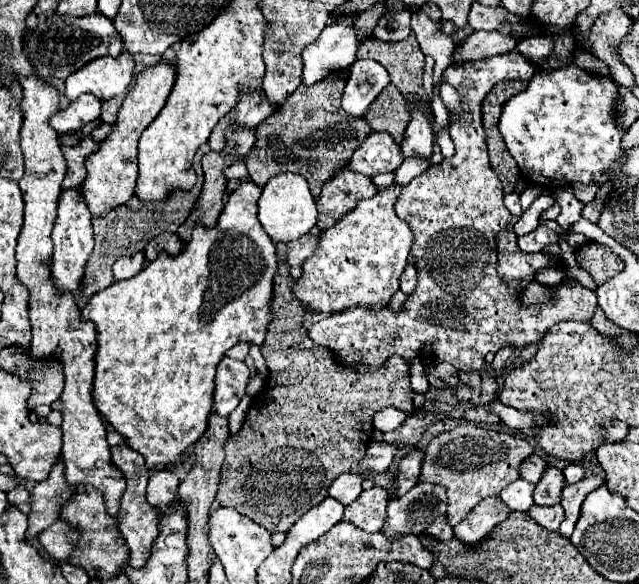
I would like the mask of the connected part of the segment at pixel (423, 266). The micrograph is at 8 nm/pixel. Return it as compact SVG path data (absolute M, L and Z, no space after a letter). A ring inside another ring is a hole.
M516 50L476 62L464 62L458 64L456 68L448 68L444 72L444 80L460 92L460 112L452 116L450 124L450 138L456 146L456 154L450 160L440 162L438 166L430 166L424 170L420 176L416 176L408 186L402 188L400 196L396 198L396 214L408 222L414 234L412 242L412 256L414 264L418 268L418 284L414 292L408 296L400 312L390 310L390 306L384 306L380 310L374 308L348 308L344 312L332 314L308 328L308 336L320 344L326 346L328 350L334 352L336 360L344 366L358 368L358 366L368 366L368 368L380 368L386 364L390 356L402 356L406 364L410 364L416 358L428 358L424 354L424 346L430 342L432 346L432 356L430 362L448 362L456 370L464 372L486 372L486 362L484 356L488 352L498 352L504 346L528 346L546 334L546 330L562 320L576 320L576 322L590 322L594 310L596 310L596 292L582 288L578 282L572 284L558 284L552 286L552 298L546 304L536 304L536 306L526 306L520 302L520 292L504 286L502 278L496 272L496 242L494 236L504 230L512 214L506 210L502 202L502 182L494 174L488 152L486 152L486 138L484 138L484 128L482 128L482 100L486 94L504 80L530 80L534 76L534 68L530 62L526 62ZM458 230L458 236L436 236L442 232Z

